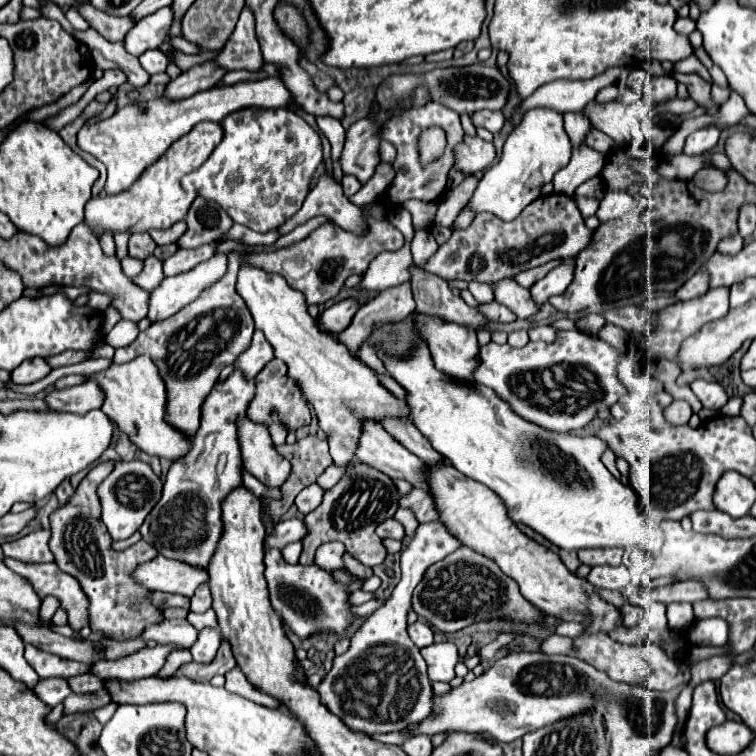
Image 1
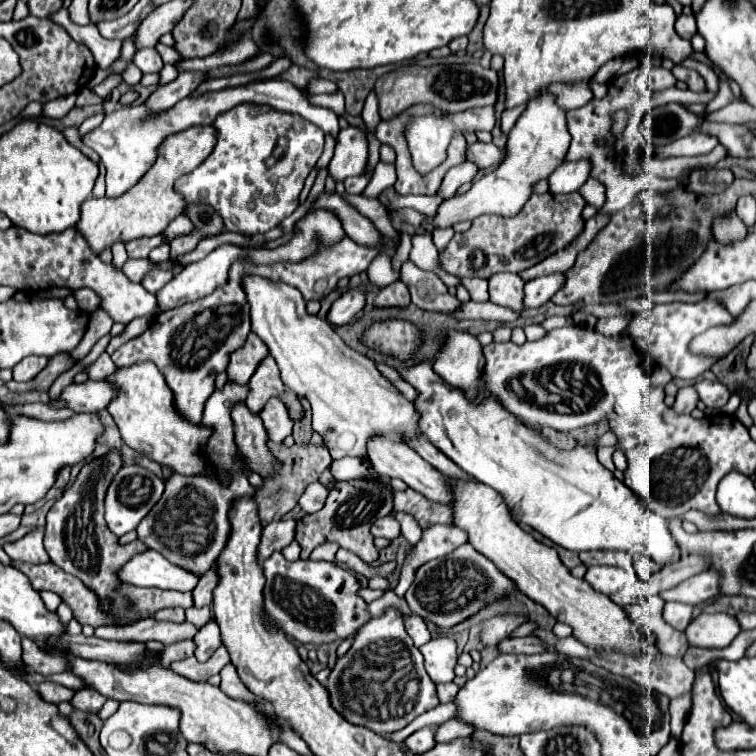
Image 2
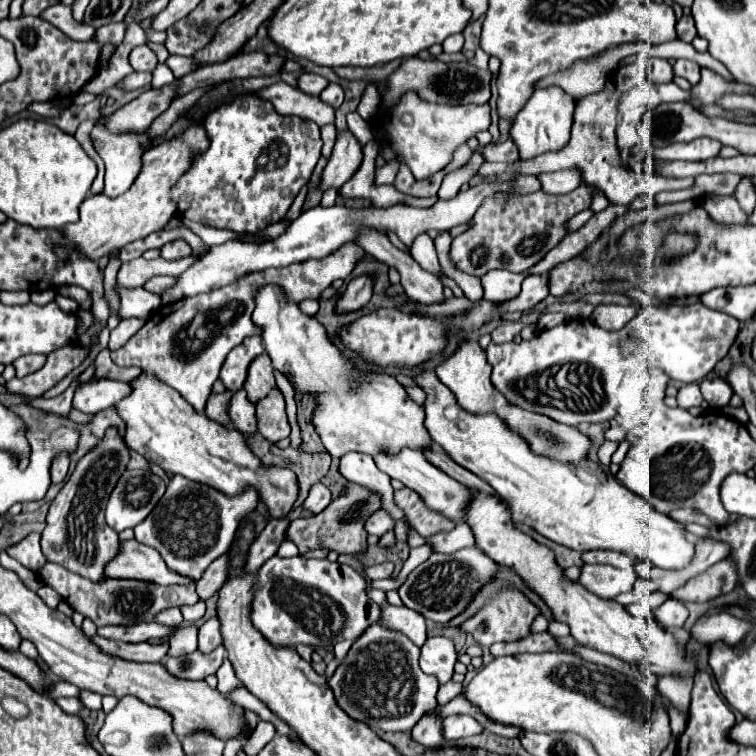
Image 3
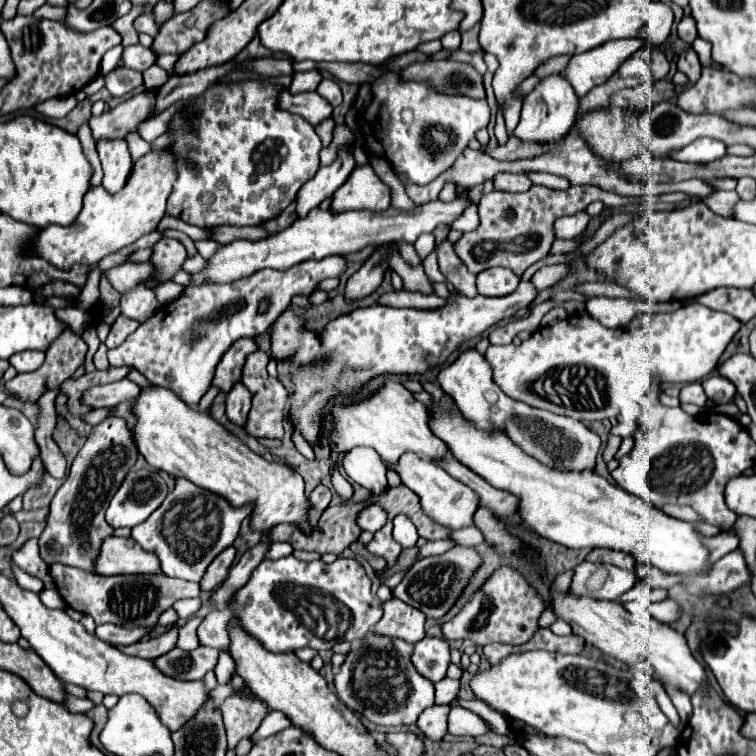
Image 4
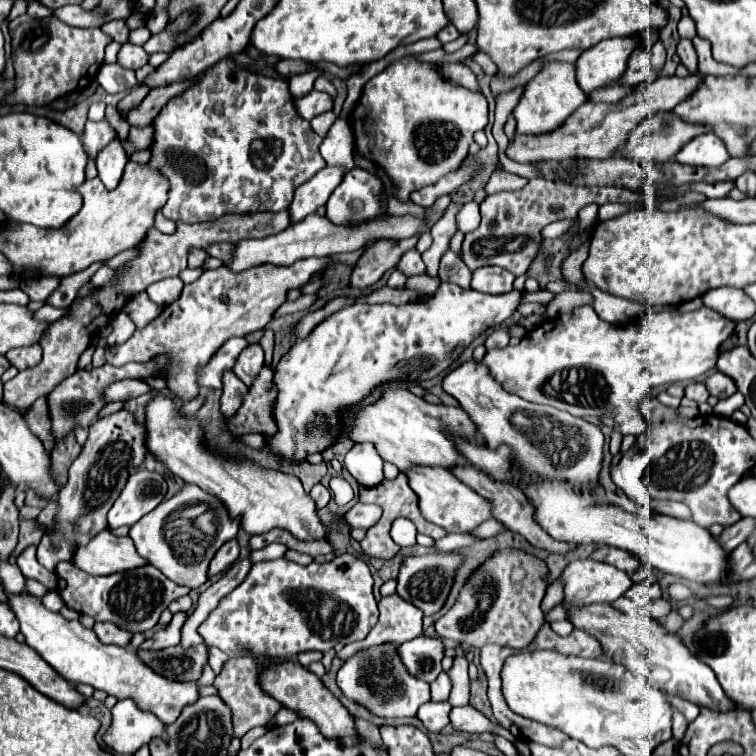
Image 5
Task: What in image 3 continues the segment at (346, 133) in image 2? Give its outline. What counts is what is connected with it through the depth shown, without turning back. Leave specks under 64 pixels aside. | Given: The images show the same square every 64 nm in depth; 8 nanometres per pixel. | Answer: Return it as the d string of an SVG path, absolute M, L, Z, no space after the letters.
M350 130L338 132L338 140L336 140L334 152L332 152L332 156L330 156L330 160L328 160L326 168L324 168L320 188L322 190L326 190L330 186L340 188L360 168L362 158L364 158L362 146L354 138L354 134Z

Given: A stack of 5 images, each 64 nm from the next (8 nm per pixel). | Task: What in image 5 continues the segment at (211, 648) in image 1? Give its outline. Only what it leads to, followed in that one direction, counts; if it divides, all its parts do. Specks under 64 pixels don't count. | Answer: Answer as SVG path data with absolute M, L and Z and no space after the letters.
M342 554L336 556L332 562L318 564L312 562L308 566L300 566L292 560L280 558L270 562L258 562L252 566L246 580L232 590L216 610L200 624L198 634L208 646L216 646L222 652L236 654L236 652L254 652L274 658L294 658L306 650L332 650L336 644L350 644L354 640L364 640L372 626L378 622L378 602L372 594L372 574L364 560Z

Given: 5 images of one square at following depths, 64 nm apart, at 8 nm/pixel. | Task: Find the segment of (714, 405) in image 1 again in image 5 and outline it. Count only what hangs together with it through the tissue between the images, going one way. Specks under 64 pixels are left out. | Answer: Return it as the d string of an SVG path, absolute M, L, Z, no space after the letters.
M714 372L714 374L710 374L708 378L706 378L706 388L708 388L708 392L710 392L710 396L716 396L716 398L720 398L720 400L724 400L724 398L728 398L728 396L732 396L734 392L736 392L736 384L734 384L734 380L730 378L730 376L726 376L726 374L722 374L722 372Z

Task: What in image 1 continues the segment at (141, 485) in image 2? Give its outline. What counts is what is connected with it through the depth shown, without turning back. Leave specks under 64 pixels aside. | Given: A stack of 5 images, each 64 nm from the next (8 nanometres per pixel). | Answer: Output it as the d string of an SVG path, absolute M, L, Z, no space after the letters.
M142 460L116 462L114 472L110 472L98 488L98 496L102 504L102 522L106 524L112 540L130 538L142 526L144 518L150 514L150 510L160 500L160 492L162 492L162 482L152 472L150 464Z

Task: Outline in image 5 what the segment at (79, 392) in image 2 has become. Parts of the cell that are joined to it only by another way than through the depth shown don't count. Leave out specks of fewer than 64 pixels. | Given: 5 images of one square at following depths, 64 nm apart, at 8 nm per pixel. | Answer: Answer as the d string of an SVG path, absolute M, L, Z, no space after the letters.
M118 380L114 384L110 384L108 388L104 388L104 402L126 402L130 398L138 398L140 394L148 394L150 388L148 384L140 382L140 380Z

